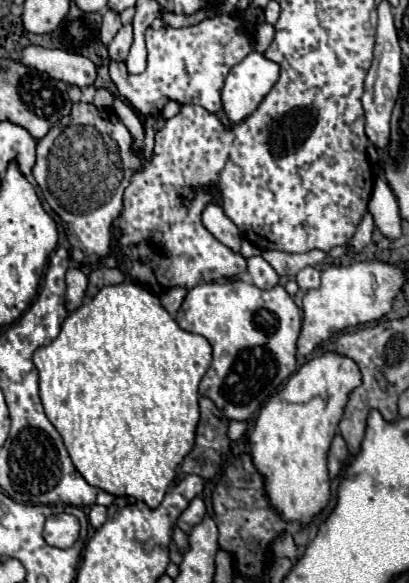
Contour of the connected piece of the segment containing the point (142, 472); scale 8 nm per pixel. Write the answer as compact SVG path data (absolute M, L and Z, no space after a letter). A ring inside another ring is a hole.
M124 281L120 285L102 287L90 303L84 303L74 313L70 313L60 327L60 335L50 345L38 347L34 351L32 361L34 361L34 365L40 373L40 381L38 381L40 383L40 399L42 399L46 417L50 419L50 423L62 435L64 445L70 453L70 459L72 459L74 467L80 471L80 475L92 487L98 487L98 489L102 489L110 495L128 495L128 497L136 497L136 499L144 501L148 507L158 507L160 501L164 499L166 491L168 491L168 485L176 477L176 467L182 463L184 455L188 455L188 451L192 449L192 435L196 433L196 423L200 419L198 383L200 383L202 375L206 373L206 369L210 367L210 361L212 361L210 343L202 335L180 329L178 323L174 321L174 317L162 307L160 299L156 295L152 295L148 289L144 289L142 285L138 285L134 281Z

